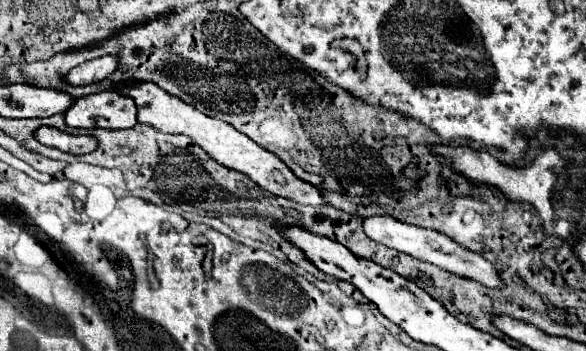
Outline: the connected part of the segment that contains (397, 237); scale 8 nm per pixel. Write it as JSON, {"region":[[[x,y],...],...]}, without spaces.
{"region":[[[376,215],[376,217],[364,219],[364,231],[370,239],[374,239],[374,241],[390,247],[390,249],[396,249],[400,253],[406,253],[414,259],[432,263],[432,265],[436,265],[436,267],[440,267],[448,273],[460,275],[464,279],[478,281],[484,287],[490,287],[490,289],[502,289],[504,287],[504,281],[500,279],[500,273],[496,271],[496,267],[492,267],[492,263],[488,263],[482,255],[458,245],[452,237],[448,237],[440,231],[424,229],[424,227],[418,227],[418,225],[406,225],[406,223],[396,221],[394,217],[386,217],[386,215]]]}

